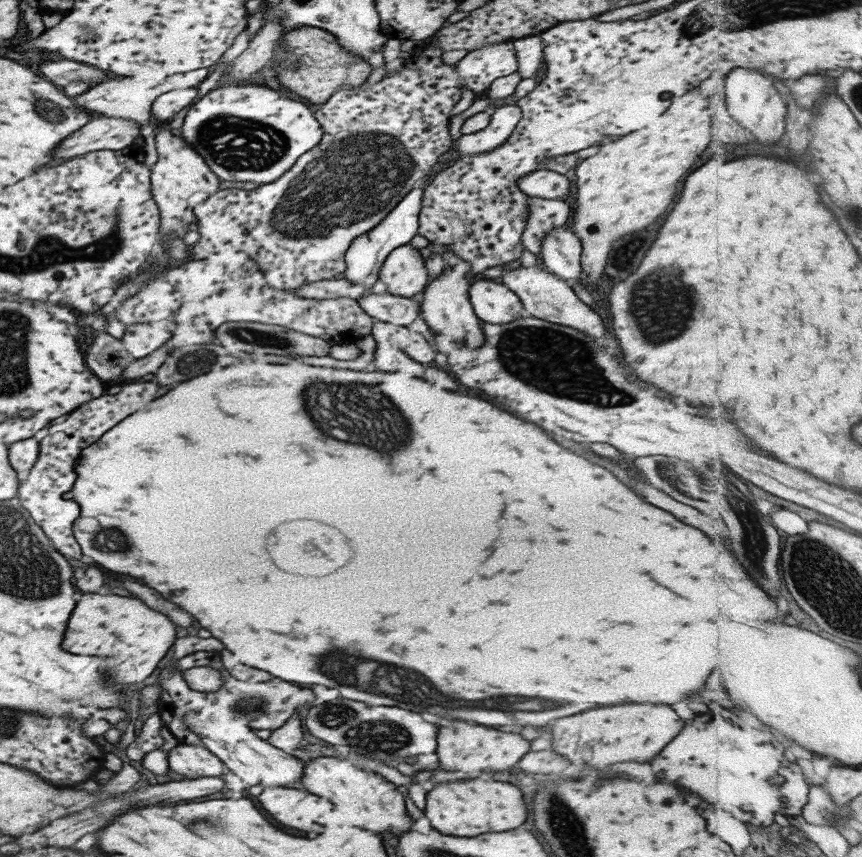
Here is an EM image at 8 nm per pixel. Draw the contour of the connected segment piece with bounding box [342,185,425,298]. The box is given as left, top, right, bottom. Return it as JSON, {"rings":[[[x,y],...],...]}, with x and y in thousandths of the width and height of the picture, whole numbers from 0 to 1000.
{"rings":[[[483,217],[483,219],[476,223],[472,229],[443,256],[441,261],[437,261],[423,274],[414,275],[403,289],[400,296],[403,313],[397,320],[397,323],[421,336],[421,343],[419,343],[416,348],[428,343],[427,338],[429,338],[440,326],[441,315],[449,299],[458,289],[473,285],[476,280],[485,273],[486,250],[490,243],[492,223],[492,218]]]}

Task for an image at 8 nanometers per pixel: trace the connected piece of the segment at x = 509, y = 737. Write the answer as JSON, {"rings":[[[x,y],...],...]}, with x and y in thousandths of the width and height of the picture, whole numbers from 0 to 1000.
{"rings":[[[522,840],[522,845],[524,847],[510,847],[508,852],[508,882],[515,898],[538,898],[538,901],[548,898],[557,901],[561,896],[587,898],[601,891],[601,887],[615,875],[615,863],[608,863],[603,856],[561,849],[538,840]]]}

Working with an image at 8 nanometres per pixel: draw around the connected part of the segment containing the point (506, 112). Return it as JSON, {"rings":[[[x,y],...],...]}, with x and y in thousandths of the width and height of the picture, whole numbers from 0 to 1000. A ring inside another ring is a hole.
{"rings":[[[582,123],[570,130],[567,146],[550,156],[536,158],[526,165],[526,170],[531,176],[530,184],[541,180],[555,181],[568,177],[592,162],[594,153],[600,149],[604,139],[604,126],[599,123]]]}

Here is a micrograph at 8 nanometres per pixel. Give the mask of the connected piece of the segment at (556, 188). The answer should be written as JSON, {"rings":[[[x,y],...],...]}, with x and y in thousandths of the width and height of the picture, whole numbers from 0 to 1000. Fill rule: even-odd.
{"rings":[[[624,198],[604,205],[600,218],[613,230],[636,231],[636,233],[659,235],[665,225],[662,211],[640,198]]]}

